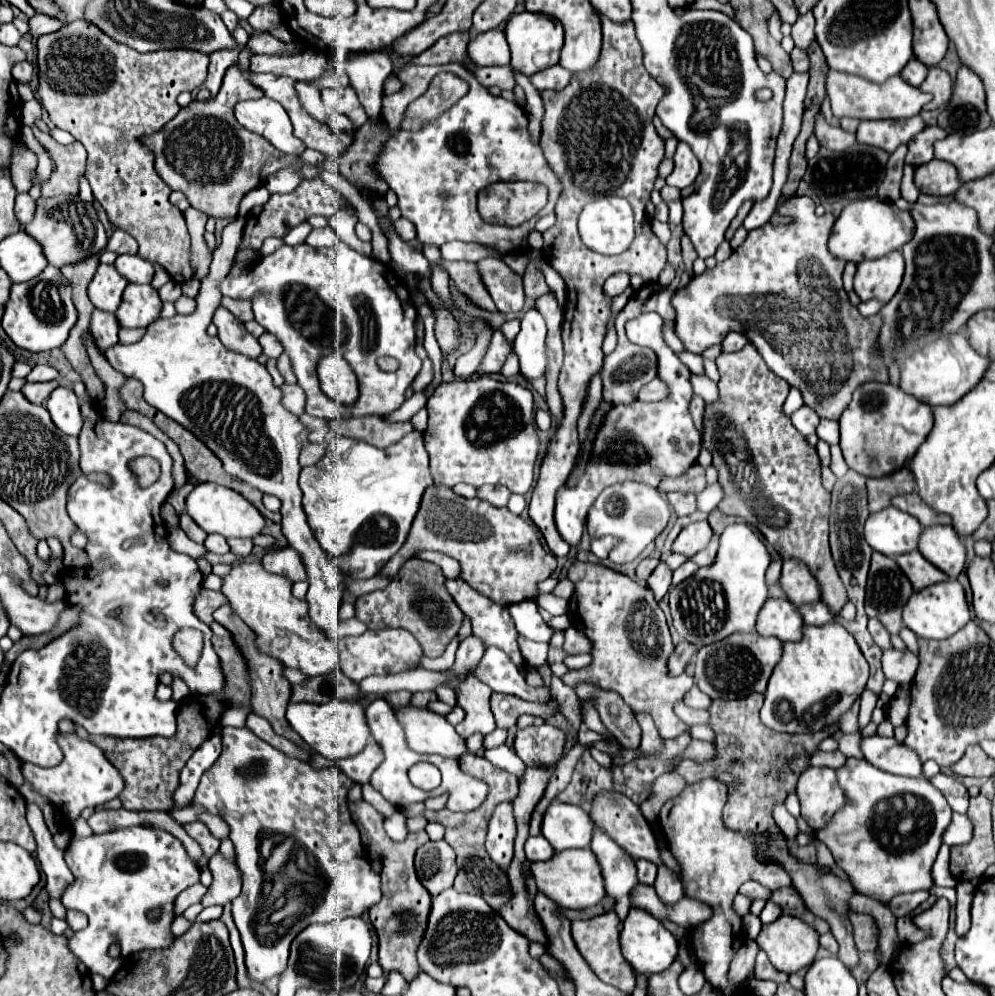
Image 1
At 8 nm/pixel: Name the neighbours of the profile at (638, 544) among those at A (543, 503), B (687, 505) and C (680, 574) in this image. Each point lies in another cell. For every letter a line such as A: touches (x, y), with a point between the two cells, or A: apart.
A: apart
B: touches (670, 506)
C: apart

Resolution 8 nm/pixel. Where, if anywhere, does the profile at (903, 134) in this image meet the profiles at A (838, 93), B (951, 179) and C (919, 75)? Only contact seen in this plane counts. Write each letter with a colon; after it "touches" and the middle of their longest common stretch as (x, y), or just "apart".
A: touches (889, 119)
B: apart
C: apart

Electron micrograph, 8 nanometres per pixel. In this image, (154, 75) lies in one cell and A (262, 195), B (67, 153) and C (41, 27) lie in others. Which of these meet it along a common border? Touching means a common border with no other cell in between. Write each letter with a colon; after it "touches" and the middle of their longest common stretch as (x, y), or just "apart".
A: apart
B: touches (86, 155)
C: touches (50, 32)

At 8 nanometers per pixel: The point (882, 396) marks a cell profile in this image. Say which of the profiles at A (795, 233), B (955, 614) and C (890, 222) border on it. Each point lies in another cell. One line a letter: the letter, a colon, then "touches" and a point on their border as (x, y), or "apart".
A: touches (858, 388)
B: apart
C: apart

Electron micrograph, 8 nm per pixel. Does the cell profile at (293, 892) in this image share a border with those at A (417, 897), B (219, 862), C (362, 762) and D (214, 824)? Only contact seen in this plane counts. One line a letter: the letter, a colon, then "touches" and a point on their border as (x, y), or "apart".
A: touches (359, 834)
B: touches (241, 880)
C: touches (345, 774)
D: touches (217, 816)

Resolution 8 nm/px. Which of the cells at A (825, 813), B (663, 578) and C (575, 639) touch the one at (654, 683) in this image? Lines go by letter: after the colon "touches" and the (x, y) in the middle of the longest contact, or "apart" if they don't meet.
A: apart
B: touches (651, 592)
C: touches (586, 635)

